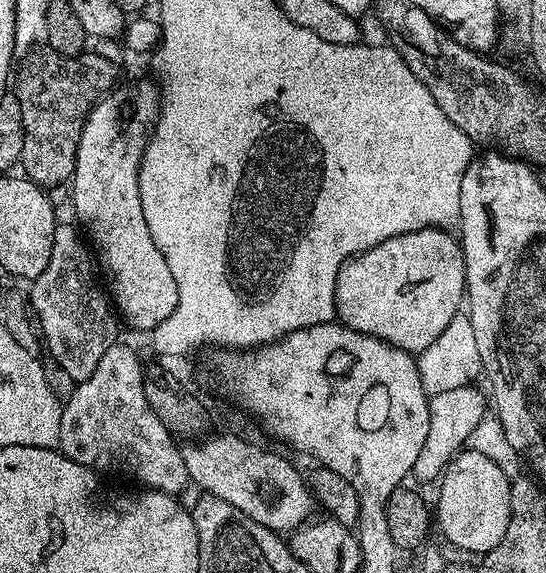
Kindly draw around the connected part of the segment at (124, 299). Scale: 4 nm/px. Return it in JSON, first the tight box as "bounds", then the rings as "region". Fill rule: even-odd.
{"bounds":[68,81,178,331],"region":[[[134,81],[131,85],[121,85],[111,89],[88,115],[80,135],[76,167],[68,190],[70,189],[70,201],[74,204],[74,213],[78,216],[77,224],[84,230],[92,246],[101,272],[102,269],[106,272],[105,284],[121,320],[125,324],[127,321],[134,329],[154,331],[160,323],[164,323],[164,319],[168,319],[168,315],[176,311],[178,302],[176,279],[172,279],[172,271],[168,271],[168,263],[164,263],[164,255],[160,255],[160,247],[156,247],[148,231],[148,223],[144,223],[144,207],[140,203],[138,182],[142,156],[162,109],[162,94],[155,82],[154,85],[150,81]]]}

